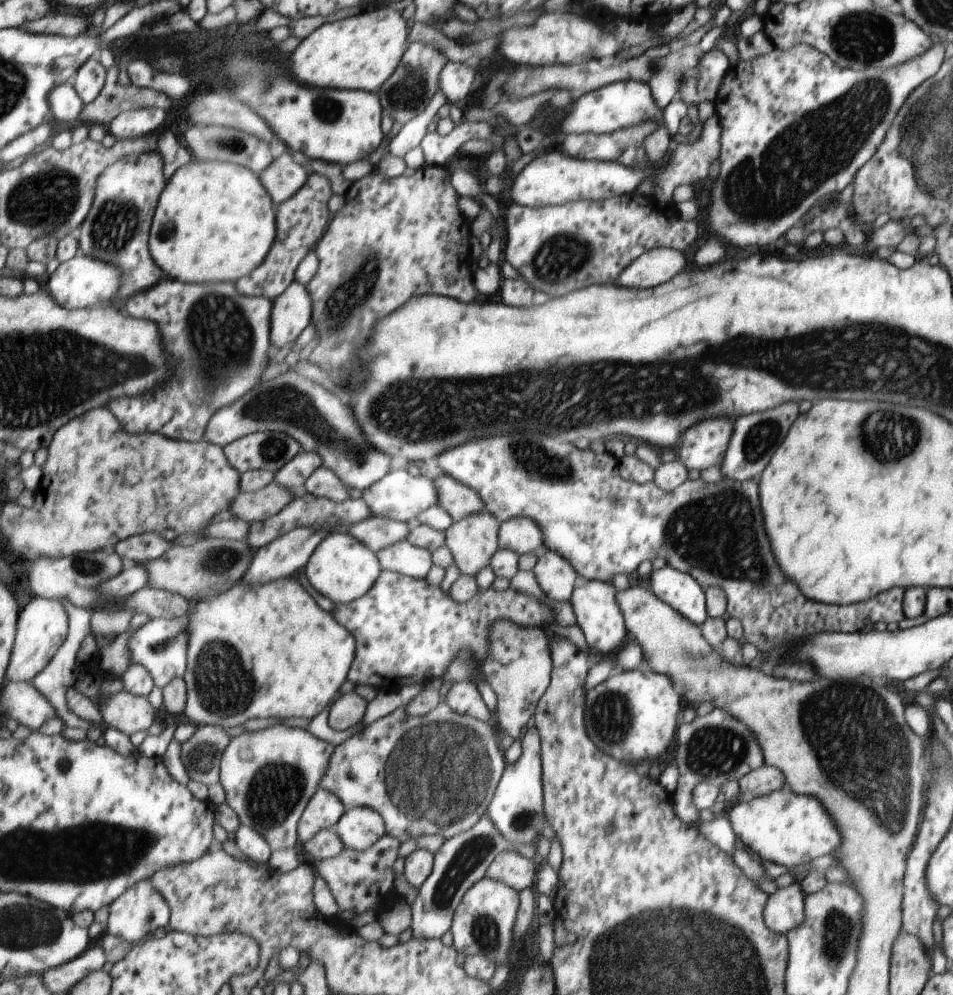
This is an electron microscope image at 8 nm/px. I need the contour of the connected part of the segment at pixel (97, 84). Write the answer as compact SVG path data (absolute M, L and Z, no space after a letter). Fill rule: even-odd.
M89 59L73 78L83 104L91 104L101 94L106 84L107 70L99 60Z

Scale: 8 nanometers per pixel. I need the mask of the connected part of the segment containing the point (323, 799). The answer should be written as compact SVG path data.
M319 788L298 825L301 844L310 842L323 830L336 828L346 813L346 807L335 794Z

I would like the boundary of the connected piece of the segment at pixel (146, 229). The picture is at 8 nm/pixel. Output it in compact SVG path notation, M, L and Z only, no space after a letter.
M159 150L118 161L109 169L103 170L97 180L93 208L77 237L81 252L115 266L122 273L120 288L115 296L115 300L119 298L121 304L121 298L153 289L165 277L165 272L151 255L150 237L158 201L163 190L166 190L166 184L164 161Z

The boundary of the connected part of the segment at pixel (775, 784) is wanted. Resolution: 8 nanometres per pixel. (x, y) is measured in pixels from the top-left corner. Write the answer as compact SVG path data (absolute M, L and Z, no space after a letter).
M762 765L751 770L738 781L738 800L749 801L753 798L770 794L785 786L781 772L774 767Z

